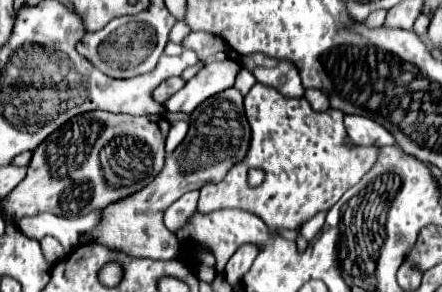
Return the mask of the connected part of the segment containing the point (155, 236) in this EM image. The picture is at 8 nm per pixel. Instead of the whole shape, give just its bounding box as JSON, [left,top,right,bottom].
[86,89,250,259]

